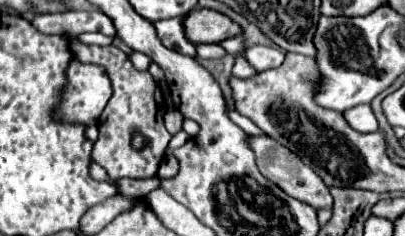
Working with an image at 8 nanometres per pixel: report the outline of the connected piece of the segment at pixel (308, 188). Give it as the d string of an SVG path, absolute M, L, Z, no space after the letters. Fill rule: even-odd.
M251 136L251 146L253 146L253 152L257 156L257 166L259 166L259 172L275 182L281 190L285 190L289 196L301 200L301 202L307 202L311 204L315 210L321 210L321 208L331 208L333 206L333 196L329 194L329 188L325 186L325 182L313 172L311 166L303 164L301 158L297 154L293 154L291 150L287 150L285 146L281 146L277 140L269 138L269 136Z

